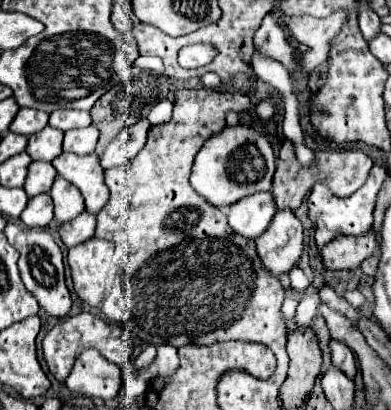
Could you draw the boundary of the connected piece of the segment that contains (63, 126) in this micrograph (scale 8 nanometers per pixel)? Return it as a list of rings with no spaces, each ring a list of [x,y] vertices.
[[[56,110],[50,114],[50,126],[58,130],[74,130],[90,126],[90,112],[82,110]]]

